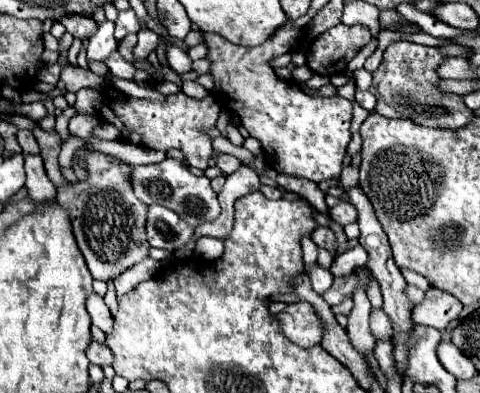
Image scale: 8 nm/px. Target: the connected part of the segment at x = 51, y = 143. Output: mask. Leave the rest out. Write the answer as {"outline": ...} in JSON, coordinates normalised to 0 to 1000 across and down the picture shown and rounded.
{"outline":[[[83,323],[71,328],[71,344],[75,344],[75,359],[79,359],[79,369],[83,369],[83,394],[88,394],[88,405],[92,405],[100,455],[104,455],[117,476],[138,471],[142,461],[129,450],[129,440],[125,440],[125,420],[121,420],[125,344],[121,344],[117,333],[96,338],[96,333],[88,333]]]}

